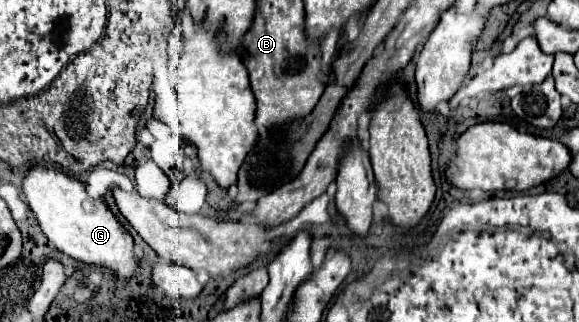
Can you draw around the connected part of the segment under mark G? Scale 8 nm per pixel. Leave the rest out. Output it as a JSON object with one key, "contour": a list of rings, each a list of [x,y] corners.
{"contour":[[[32,165],[26,169],[22,179],[22,195],[34,213],[40,229],[48,241],[68,257],[74,257],[86,265],[98,265],[112,269],[118,277],[132,277],[136,273],[134,243],[130,233],[118,223],[114,213],[106,207],[104,201],[92,199],[84,183],[44,165]]]}

